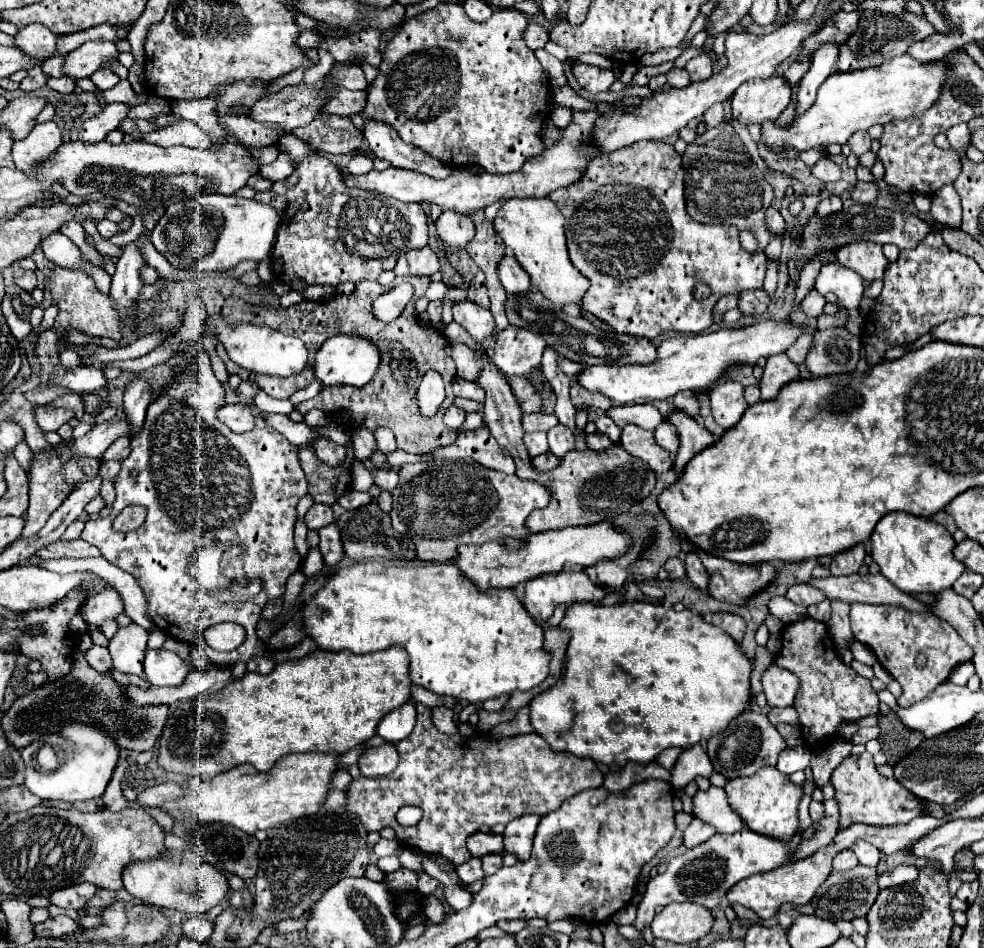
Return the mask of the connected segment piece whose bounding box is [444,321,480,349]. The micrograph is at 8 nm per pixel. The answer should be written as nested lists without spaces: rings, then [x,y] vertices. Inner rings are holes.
[[[452,321],[445,329],[445,337],[450,343],[462,342],[474,347],[474,349],[480,349],[480,345],[474,341],[469,333],[460,324]]]

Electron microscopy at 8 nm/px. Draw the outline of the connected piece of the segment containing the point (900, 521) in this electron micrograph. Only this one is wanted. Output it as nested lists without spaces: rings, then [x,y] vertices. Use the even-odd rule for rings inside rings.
[[[888,513],[870,537],[870,557],[878,563],[880,573],[904,593],[940,593],[956,583],[964,565],[952,555],[956,541],[944,525],[912,517],[910,513]]]

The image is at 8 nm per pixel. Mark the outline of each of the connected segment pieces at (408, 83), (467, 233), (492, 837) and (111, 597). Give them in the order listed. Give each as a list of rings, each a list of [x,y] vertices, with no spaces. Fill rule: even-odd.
[[[438,3],[438,7],[424,11],[412,19],[408,19],[402,29],[396,33],[396,37],[388,43],[384,55],[382,55],[382,63],[380,67],[386,67],[386,79],[378,77],[372,85],[370,85],[370,99],[366,103],[366,109],[360,113],[362,119],[372,119],[372,121],[382,121],[392,125],[400,139],[404,143],[412,143],[420,149],[424,149],[428,155],[436,157],[438,161],[442,161],[444,165],[456,167],[456,165],[480,165],[484,167],[488,173],[512,173],[518,171],[530,157],[536,157],[544,151],[544,143],[542,143],[542,127],[550,115],[550,83],[548,83],[548,75],[544,73],[540,61],[536,59],[534,51],[526,47],[524,43],[524,29],[528,27],[528,15],[518,11],[518,9],[500,9],[496,13],[492,13],[492,17],[488,21],[476,23],[472,21],[462,5],[458,3]]]
[[[442,213],[436,221],[436,231],[442,241],[452,247],[466,247],[474,237],[474,223],[464,213]]]
[[[474,833],[468,837],[468,851],[472,857],[484,857],[488,853],[502,853],[502,835],[500,833]]]
[[[110,585],[106,589],[102,589],[102,593],[90,595],[86,599],[86,603],[82,605],[80,613],[84,617],[84,621],[92,627],[100,627],[104,619],[108,617],[118,617],[118,613],[124,609],[124,603],[120,601],[120,595],[116,593],[116,589],[112,589]]]

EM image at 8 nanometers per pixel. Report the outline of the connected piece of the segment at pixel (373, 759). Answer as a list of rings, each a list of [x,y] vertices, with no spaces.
[[[386,743],[386,745],[380,745],[380,747],[366,749],[360,755],[358,767],[360,767],[364,777],[382,777],[382,775],[388,775],[396,769],[398,759],[400,759],[400,755],[396,751],[396,745]]]

